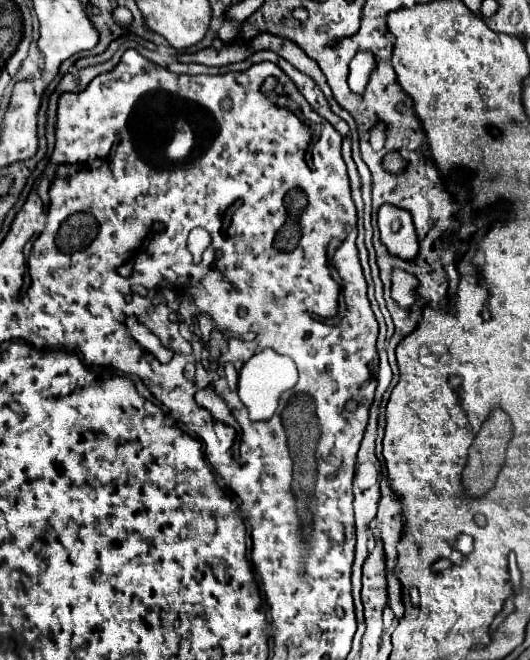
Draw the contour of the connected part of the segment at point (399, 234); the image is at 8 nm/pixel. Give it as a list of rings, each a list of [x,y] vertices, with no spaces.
[[[383,205],[379,209],[379,231],[381,231],[381,241],[385,243],[389,253],[401,259],[413,259],[417,255],[419,243],[409,211]]]

